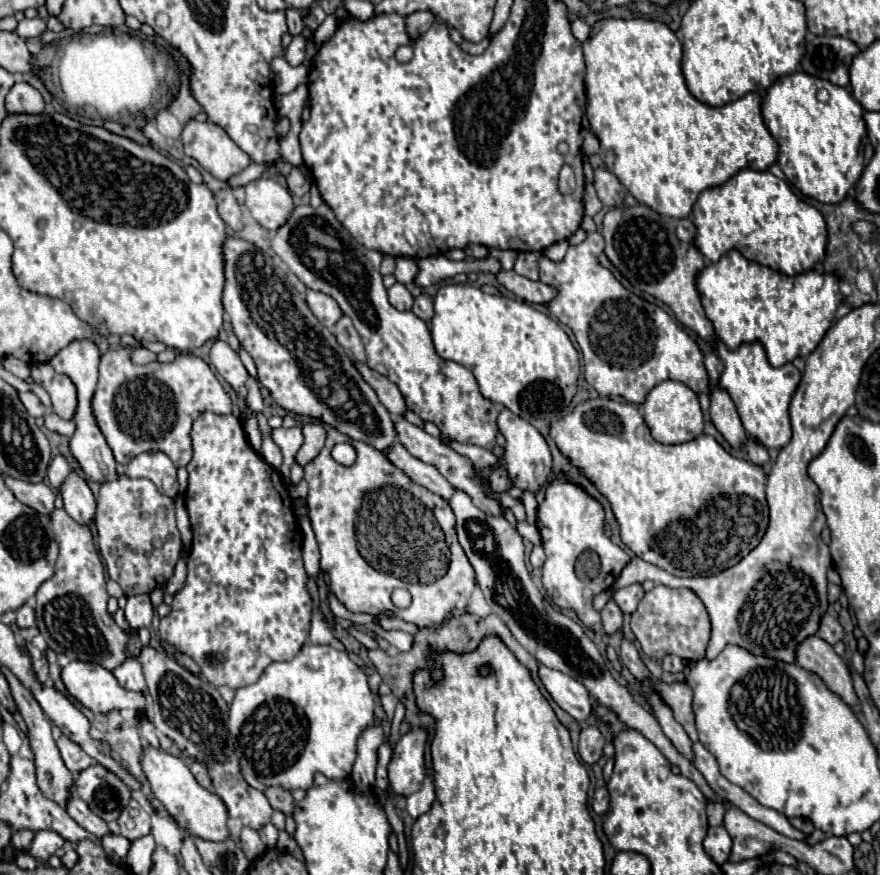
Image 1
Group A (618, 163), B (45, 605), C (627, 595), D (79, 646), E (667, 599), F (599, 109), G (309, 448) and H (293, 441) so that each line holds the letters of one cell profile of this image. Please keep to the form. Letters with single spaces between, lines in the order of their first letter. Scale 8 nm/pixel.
A F
B D
C
E
G
H

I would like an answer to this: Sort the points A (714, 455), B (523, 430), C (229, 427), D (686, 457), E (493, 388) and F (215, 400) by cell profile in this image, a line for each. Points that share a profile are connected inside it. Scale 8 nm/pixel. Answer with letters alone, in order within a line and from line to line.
A D
B
C
E
F

